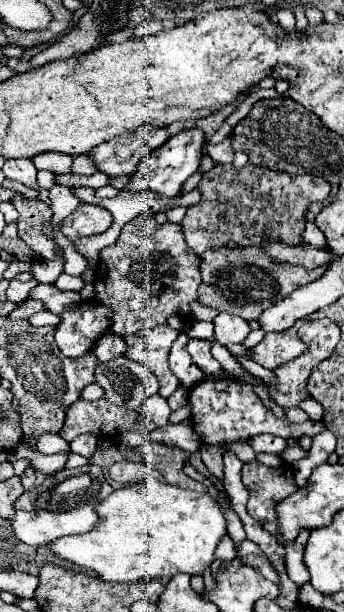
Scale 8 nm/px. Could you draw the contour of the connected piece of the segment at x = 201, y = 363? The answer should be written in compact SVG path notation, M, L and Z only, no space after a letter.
M190 340L188 342L188 352L190 352L192 360L196 362L196 366L202 372L216 374L216 372L222 370L222 366L210 354L210 342L206 342L206 340Z

